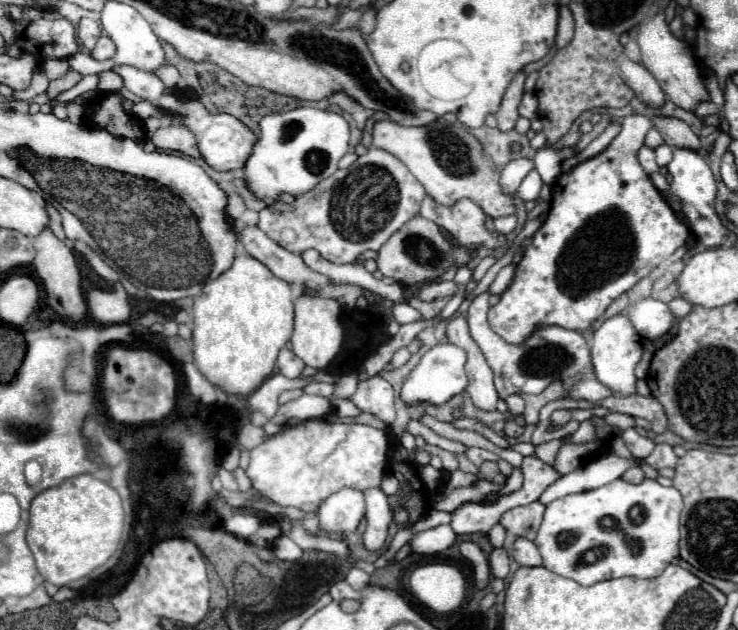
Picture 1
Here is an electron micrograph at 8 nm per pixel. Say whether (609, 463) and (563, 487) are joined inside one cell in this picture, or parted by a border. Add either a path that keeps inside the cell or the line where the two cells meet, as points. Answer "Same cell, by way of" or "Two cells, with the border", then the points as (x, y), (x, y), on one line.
Same cell, by way of (586, 478)

